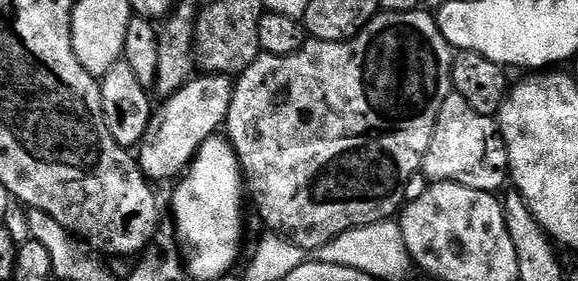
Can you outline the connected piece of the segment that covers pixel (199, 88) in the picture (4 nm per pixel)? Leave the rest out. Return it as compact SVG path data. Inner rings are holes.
M227 74L194 77L170 95L162 108L160 105L154 111L145 139L139 145L141 168L151 179L173 180L177 175L180 177L192 165L201 144L220 131L219 126L228 121L233 101L235 84L231 80Z

